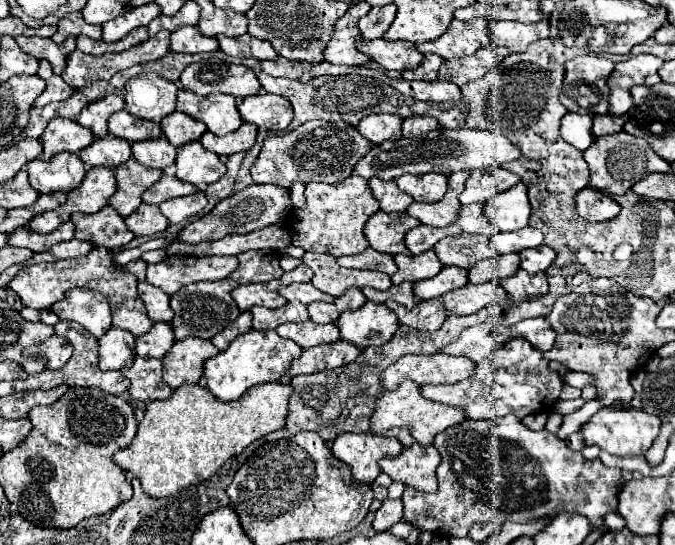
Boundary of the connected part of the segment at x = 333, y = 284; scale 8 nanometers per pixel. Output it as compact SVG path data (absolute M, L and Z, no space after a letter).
M305 252L301 262L313 270L311 284L331 296L341 296L351 286L359 286L359 288L373 286L377 290L391 288L391 280L387 274L373 272L373 270L343 268L337 264L335 256L331 256L331 254Z

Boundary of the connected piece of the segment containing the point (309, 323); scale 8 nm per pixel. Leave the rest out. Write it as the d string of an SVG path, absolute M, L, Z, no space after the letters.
M313 320L287 322L287 324L277 326L275 332L283 338L289 338L289 340L297 342L301 348L331 344L331 342L337 342L341 338L337 324L317 324Z

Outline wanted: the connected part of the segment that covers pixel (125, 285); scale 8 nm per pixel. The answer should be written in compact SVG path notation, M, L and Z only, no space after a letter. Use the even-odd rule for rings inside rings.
M93 248L91 254L79 258L79 260L57 260L57 262L41 262L41 264L29 264L19 270L19 274L11 280L9 288L21 298L23 306L43 310L51 308L55 300L61 300L63 294L69 288L89 288L105 294L111 304L113 314L113 326L129 330L133 336L141 336L151 330L153 322L149 320L145 306L137 294L137 280L131 276L131 272L125 272L125 268L115 270L115 264L111 260L111 250L107 248Z

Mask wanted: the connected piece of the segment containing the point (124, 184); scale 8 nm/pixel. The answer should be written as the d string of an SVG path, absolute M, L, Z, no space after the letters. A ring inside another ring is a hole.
M129 158L125 164L115 168L117 192L109 198L109 206L117 210L119 216L127 218L141 204L141 194L147 186L155 184L161 178L161 170L147 168L139 164L135 158ZM137 190L141 194L137 194Z

